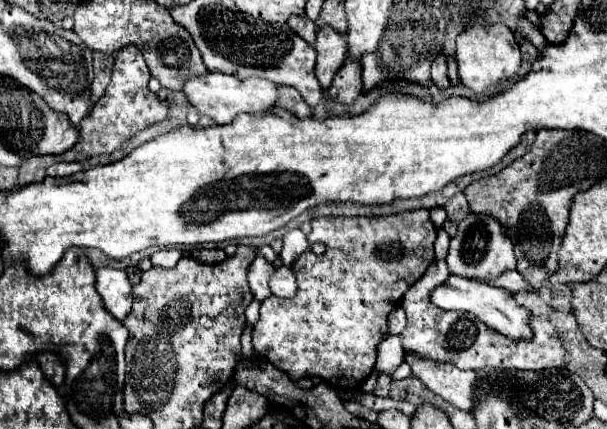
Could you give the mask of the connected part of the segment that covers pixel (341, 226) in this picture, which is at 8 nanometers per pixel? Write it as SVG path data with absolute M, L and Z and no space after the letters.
M418 209L418 211L406 211L406 213L398 213L398 215L390 215L390 217L322 217L322 219L314 219L312 221L312 233L308 235L308 243L324 243L326 251L322 255L314 255L310 249L306 249L292 265L292 271L296 275L296 283L298 283L298 291L292 299L278 299L278 297L268 297L264 299L264 303L260 305L260 319L252 329L252 347L264 355L270 363L278 365L280 369L292 379L298 380L302 377L322 377L324 381L328 381L332 387L336 389L360 389L362 383L366 381L366 377L372 373L374 363L376 363L376 349L382 341L382 333L384 339L388 337L388 313L392 311L394 305L398 305L398 301L402 299L402 295L414 285L416 279L420 279L424 275L424 271L434 263L434 239L436 239L436 227L430 221L430 211L428 209Z

